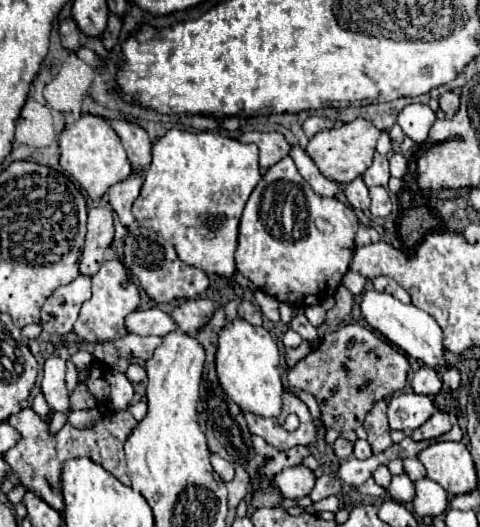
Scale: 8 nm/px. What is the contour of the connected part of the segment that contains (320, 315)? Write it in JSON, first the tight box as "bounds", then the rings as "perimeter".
{"bounds":[305,305,325,327],"perimeter":[[[311,305],[311,307],[305,309],[305,315],[307,315],[307,319],[317,327],[317,325],[321,325],[323,319],[325,319],[325,309],[323,309],[321,305]]]}

